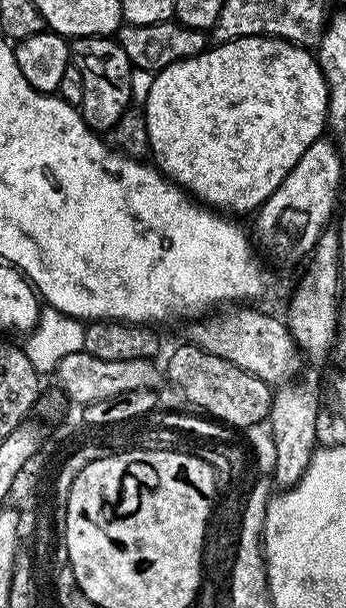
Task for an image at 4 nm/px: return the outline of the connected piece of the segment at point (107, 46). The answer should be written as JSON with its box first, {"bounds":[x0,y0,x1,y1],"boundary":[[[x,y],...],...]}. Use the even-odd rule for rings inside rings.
{"bounds":[70,36,132,132],"boundary":[[[110,36],[92,38],[75,38],[70,42],[71,63],[80,72],[80,80],[84,80],[84,96],[82,97],[82,119],[95,132],[108,132],[124,116],[131,105],[130,76],[132,67],[128,60],[128,52]]]}

